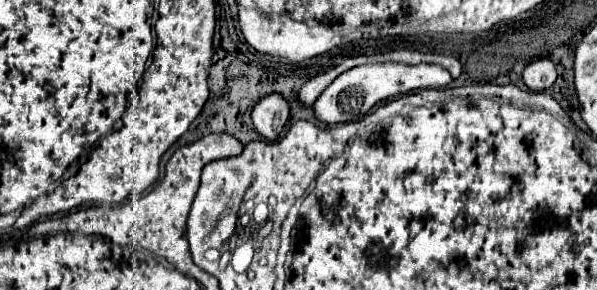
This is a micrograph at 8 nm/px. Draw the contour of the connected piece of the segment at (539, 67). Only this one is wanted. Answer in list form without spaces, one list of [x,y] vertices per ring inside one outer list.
[[[549,57],[543,59],[535,59],[531,61],[525,71],[523,71],[523,81],[531,91],[543,91],[547,87],[551,87],[557,79],[557,71],[555,71],[555,63]]]

